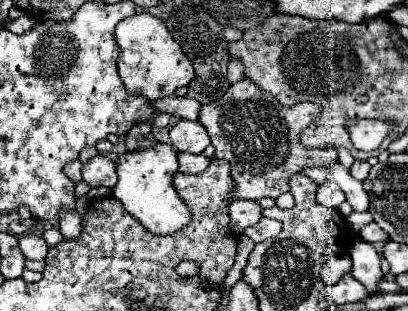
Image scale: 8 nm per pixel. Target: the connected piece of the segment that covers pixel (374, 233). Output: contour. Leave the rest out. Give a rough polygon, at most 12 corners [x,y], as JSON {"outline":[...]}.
{"outline":[[377,223],[361,227],[367,243],[385,243],[387,233]]}

